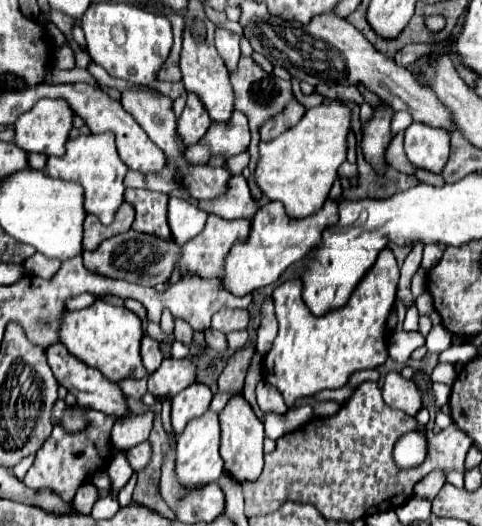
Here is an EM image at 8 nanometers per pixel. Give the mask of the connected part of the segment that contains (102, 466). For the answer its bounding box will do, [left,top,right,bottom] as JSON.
[23,409,115,501]

